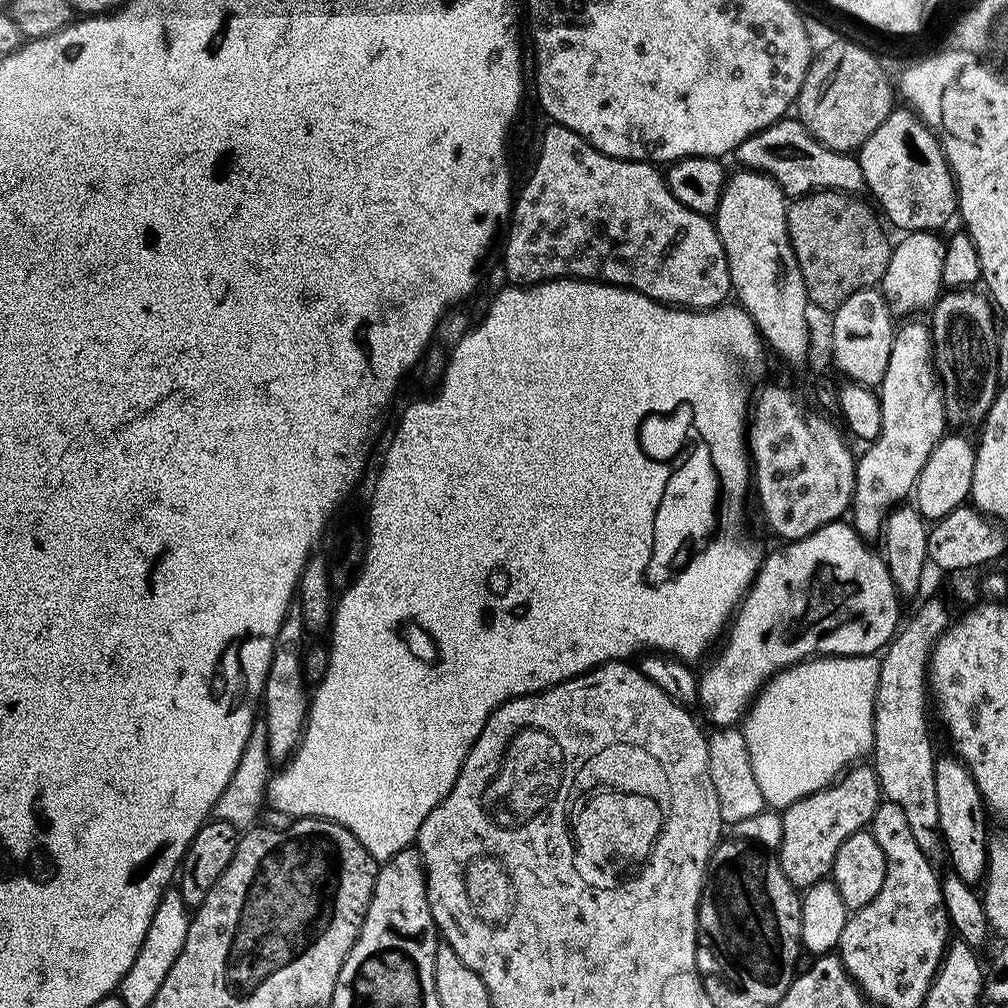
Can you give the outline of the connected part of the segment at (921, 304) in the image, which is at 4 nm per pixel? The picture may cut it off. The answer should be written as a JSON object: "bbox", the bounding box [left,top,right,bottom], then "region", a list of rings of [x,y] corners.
{"bbox":[878,231,945,317],"region":[[[935,231],[907,232],[900,236],[901,240],[892,244],[889,265],[884,277],[878,283],[884,301],[897,317],[916,314],[919,308],[927,309],[936,303],[942,295],[942,262],[944,261],[945,241],[939,240]]]}

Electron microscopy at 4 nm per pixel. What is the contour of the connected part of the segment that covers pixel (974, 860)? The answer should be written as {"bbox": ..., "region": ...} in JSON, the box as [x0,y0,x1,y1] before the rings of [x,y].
{"bbox":[934,754,990,885],"region":[[[955,754],[937,755],[934,766],[934,794],[938,801],[938,824],[943,849],[948,852],[952,863],[951,871],[962,882],[979,885],[987,870],[987,850],[990,839],[988,832],[989,813],[968,765]]]}

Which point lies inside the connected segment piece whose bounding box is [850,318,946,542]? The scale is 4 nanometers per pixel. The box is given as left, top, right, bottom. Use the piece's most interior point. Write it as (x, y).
(912, 402)

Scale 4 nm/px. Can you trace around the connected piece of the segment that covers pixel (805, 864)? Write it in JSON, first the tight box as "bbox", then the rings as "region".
{"bbox":[778,762,882,890],"region":[[[860,762],[847,769],[828,787],[794,802],[782,812],[782,842],[778,859],[782,874],[797,890],[813,888],[831,873],[834,854],[850,834],[867,829],[874,818],[874,810],[882,802],[876,769]]]}

